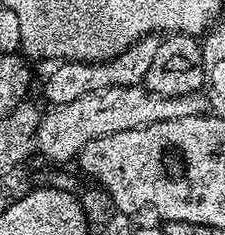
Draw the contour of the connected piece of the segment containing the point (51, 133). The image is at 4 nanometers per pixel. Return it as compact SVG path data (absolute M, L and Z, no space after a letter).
M142 85L135 87L109 87L105 91L85 94L73 102L52 107L42 115L37 127L35 148L38 153L50 156L57 166L76 161L88 142L106 134L121 133L123 130L141 128L151 122L169 121L171 118L199 116L206 111L204 95L163 96L150 92Z

